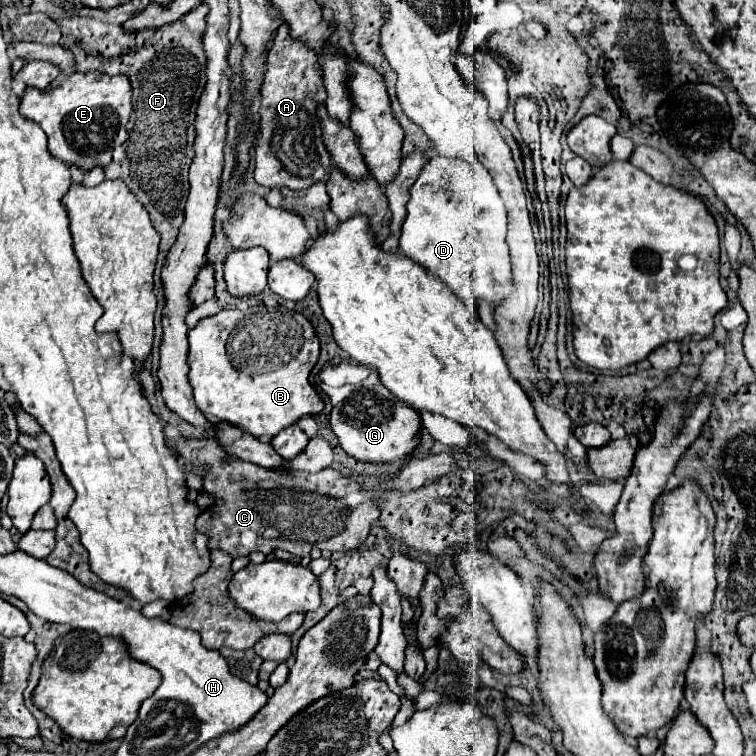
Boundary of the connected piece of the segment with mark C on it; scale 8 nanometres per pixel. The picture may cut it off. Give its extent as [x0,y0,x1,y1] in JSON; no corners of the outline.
[169,440,379,558]

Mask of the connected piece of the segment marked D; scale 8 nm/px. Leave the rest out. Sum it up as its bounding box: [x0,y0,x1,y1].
[399,158,511,304]

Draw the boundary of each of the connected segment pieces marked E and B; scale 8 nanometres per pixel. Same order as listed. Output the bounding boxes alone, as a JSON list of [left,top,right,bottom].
[[15,60,131,172],[189,304,323,460]]

